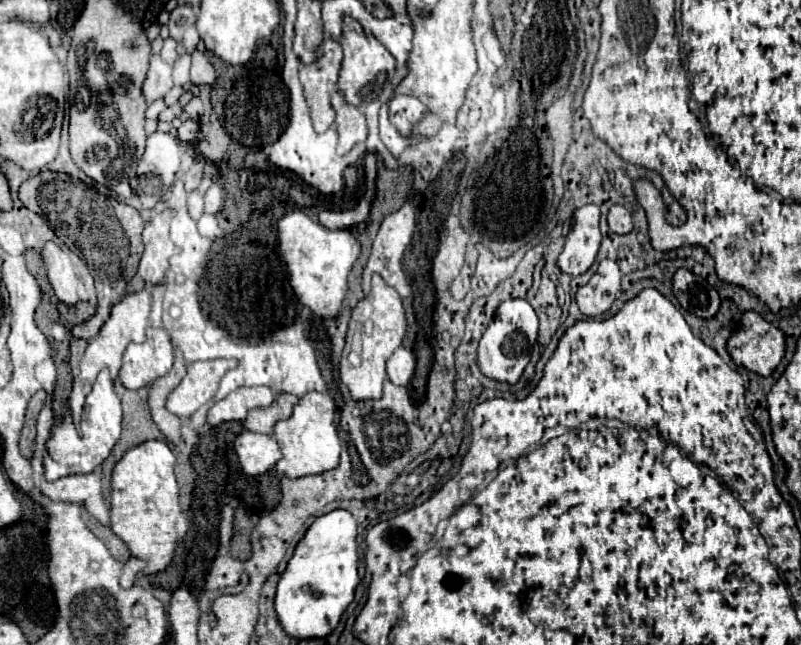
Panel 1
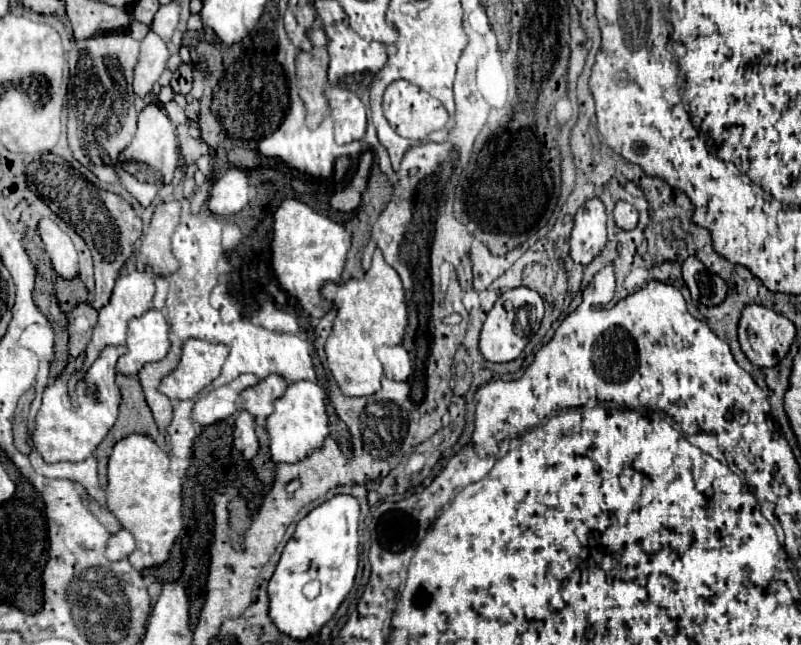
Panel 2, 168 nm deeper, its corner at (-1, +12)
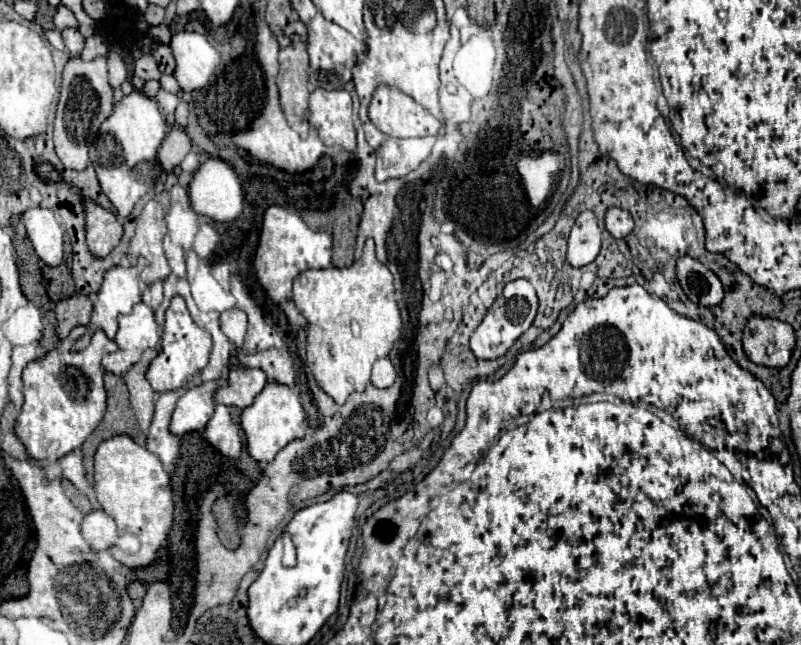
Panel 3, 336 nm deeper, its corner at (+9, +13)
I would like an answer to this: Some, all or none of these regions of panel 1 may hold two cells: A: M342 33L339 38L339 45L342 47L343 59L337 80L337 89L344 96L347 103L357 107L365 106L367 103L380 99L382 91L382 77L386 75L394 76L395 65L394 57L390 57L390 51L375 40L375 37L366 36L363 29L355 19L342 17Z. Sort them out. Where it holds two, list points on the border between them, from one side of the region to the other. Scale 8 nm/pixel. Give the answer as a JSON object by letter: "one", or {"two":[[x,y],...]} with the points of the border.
{"A":"one"}

